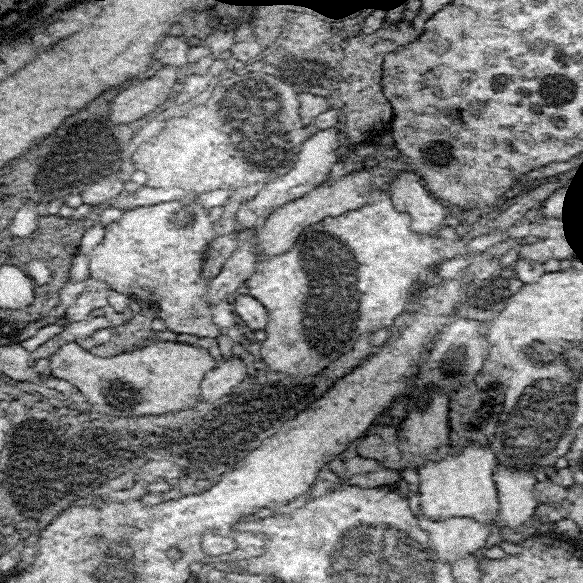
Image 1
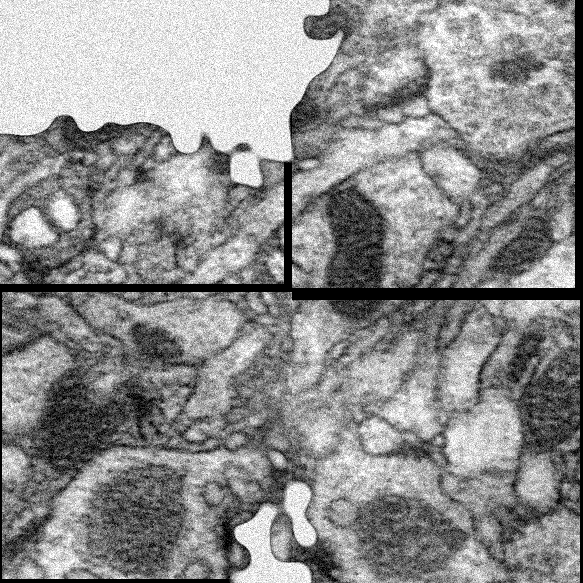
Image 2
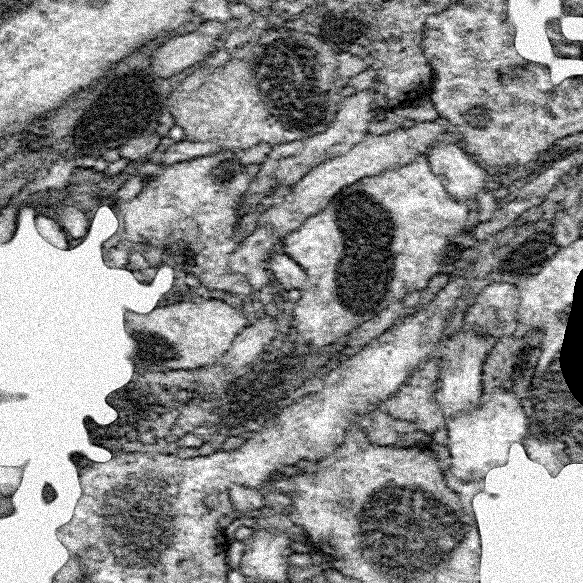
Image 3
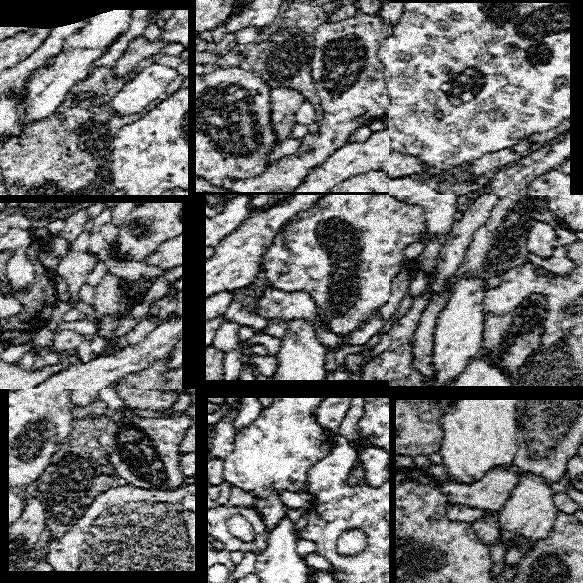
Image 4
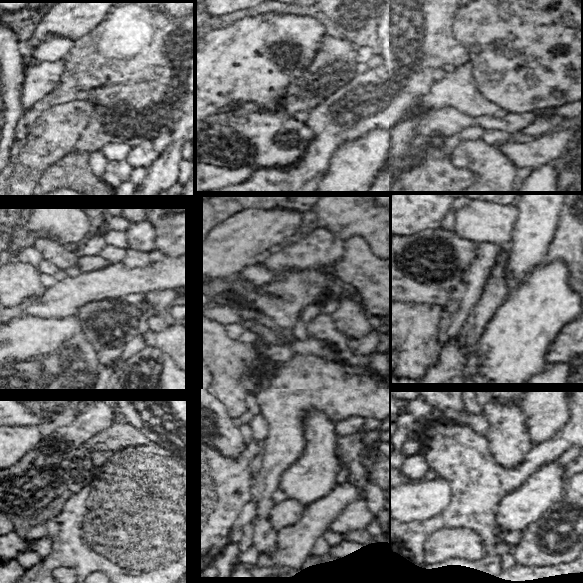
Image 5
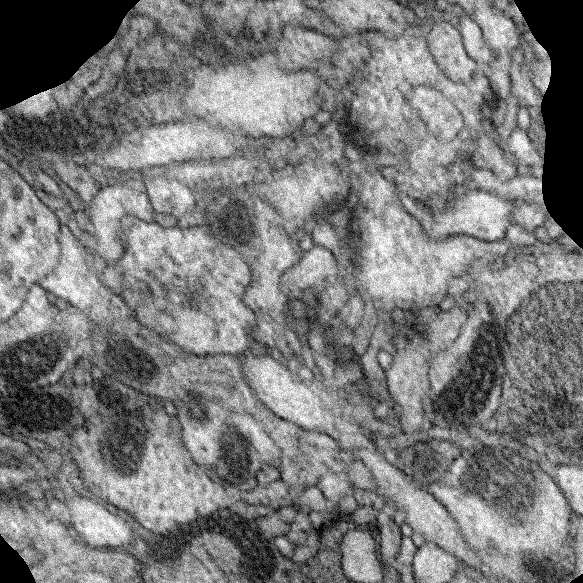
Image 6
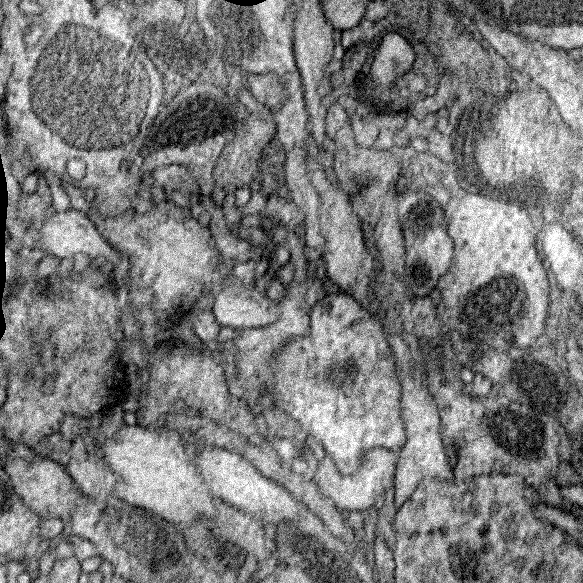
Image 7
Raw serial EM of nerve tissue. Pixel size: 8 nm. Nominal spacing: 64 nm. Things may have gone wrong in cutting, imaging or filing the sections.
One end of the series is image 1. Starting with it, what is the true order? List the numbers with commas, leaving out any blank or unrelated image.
1, 3, 2, 4, 7, 6, 5

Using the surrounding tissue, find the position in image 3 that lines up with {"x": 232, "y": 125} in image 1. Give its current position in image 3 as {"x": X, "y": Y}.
{"x": 271, "y": 82}

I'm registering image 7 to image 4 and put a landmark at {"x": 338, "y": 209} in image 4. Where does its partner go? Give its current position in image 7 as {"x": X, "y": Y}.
{"x": 376, "y": 381}

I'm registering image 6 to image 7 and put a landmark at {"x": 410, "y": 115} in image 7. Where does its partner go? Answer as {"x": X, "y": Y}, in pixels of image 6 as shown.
{"x": 311, "y": 530}

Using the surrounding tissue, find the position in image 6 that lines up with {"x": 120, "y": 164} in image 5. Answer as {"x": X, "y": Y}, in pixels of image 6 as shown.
{"x": 295, "y": 536}

